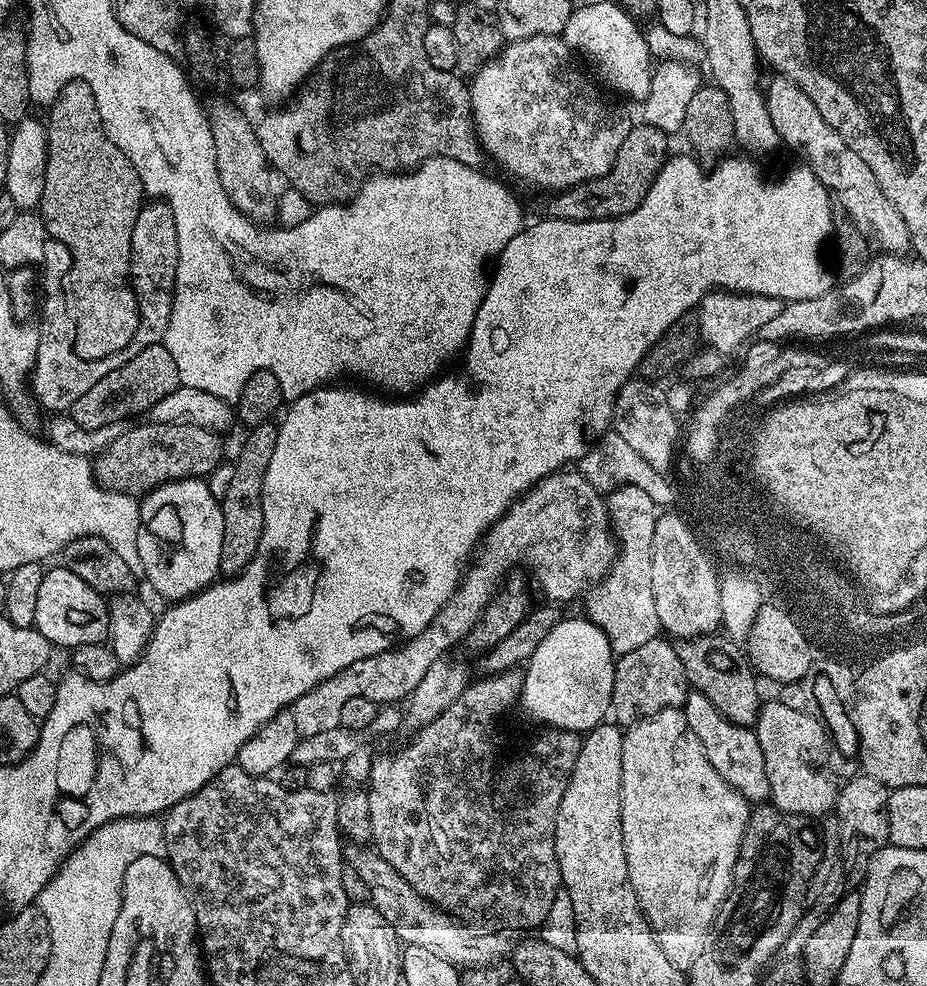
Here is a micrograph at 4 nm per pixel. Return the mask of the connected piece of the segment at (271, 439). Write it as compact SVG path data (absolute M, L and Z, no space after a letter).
M275 423L260 424L251 429L240 448L240 461L224 488L224 496L220 500L220 509L224 519L222 530L222 562L220 571L225 577L231 578L237 572L241 572L254 558L258 550L258 542L262 538L262 526L264 525L264 507L262 506L262 478L266 474L266 466L270 466L270 457L274 455L276 445Z

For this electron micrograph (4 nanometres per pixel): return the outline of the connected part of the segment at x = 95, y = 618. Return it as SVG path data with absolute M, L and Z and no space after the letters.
M63 566L48 568L42 578L42 587L38 589L38 607L34 610L36 623L34 627L40 631L57 649L71 650L87 644L103 644L108 640L108 617L110 604L101 593L94 590L94 586L86 586L78 574Z

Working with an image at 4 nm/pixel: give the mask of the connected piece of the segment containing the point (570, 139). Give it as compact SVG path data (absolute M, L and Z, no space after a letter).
M538 34L530 38L522 38L505 43L493 60L488 60L471 77L468 84L468 93L472 103L472 123L476 126L476 134L480 137L480 147L485 153L492 155L492 160L496 164L501 164L510 175L516 180L521 180L524 184L529 184L532 188L545 188L545 193L555 194L573 188L576 184L581 184L587 180L599 180L600 177L614 166L614 158L618 158L618 149L622 147L622 142L626 134L634 126L633 121L628 121L628 116L616 104L611 104L602 93L596 89L597 81L591 75L587 76L582 69L576 65L577 57L573 49L568 47L563 35L547 36Z

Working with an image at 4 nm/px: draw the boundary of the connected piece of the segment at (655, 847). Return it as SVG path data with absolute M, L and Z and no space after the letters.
M663 708L636 721L624 732L620 801L626 866L640 909L644 911L666 958L670 958L678 969L690 969L732 886L732 871L742 834L748 825L749 801L731 788L714 766L710 766L710 758L706 758L702 742L698 742L679 708Z

